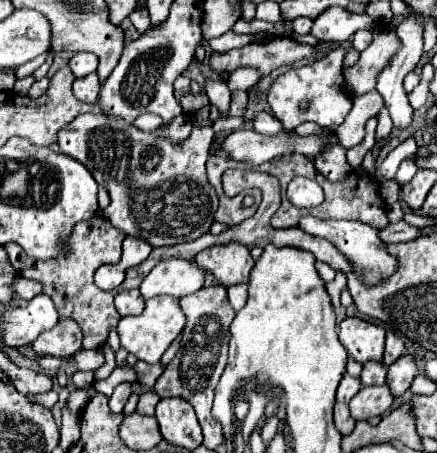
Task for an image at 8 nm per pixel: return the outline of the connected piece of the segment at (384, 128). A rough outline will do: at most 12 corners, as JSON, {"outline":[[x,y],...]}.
{"outline":[[386,107],[379,112],[375,140],[384,139],[393,129]]}

